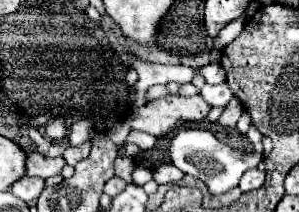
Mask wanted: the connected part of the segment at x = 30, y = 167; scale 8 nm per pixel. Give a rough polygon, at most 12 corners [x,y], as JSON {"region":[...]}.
{"region":[[27,155],[27,175],[47,179],[65,167],[63,157]]}

